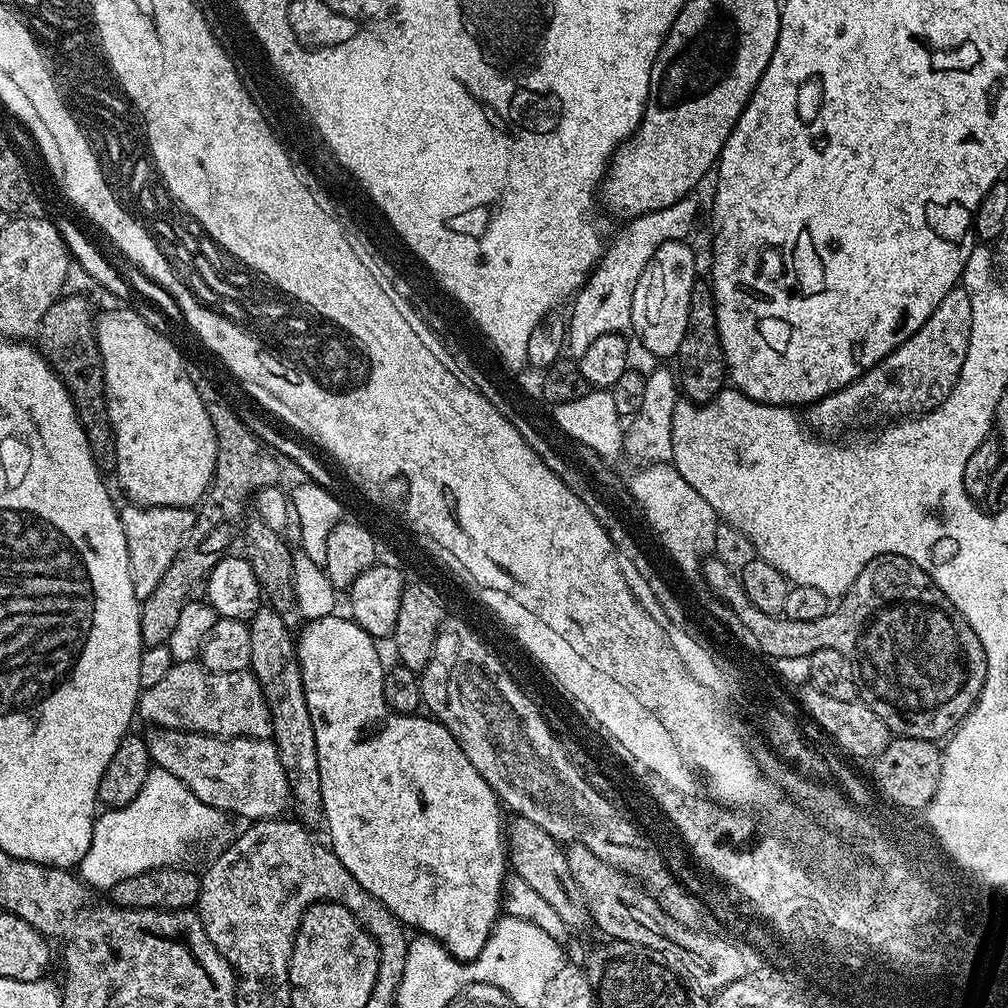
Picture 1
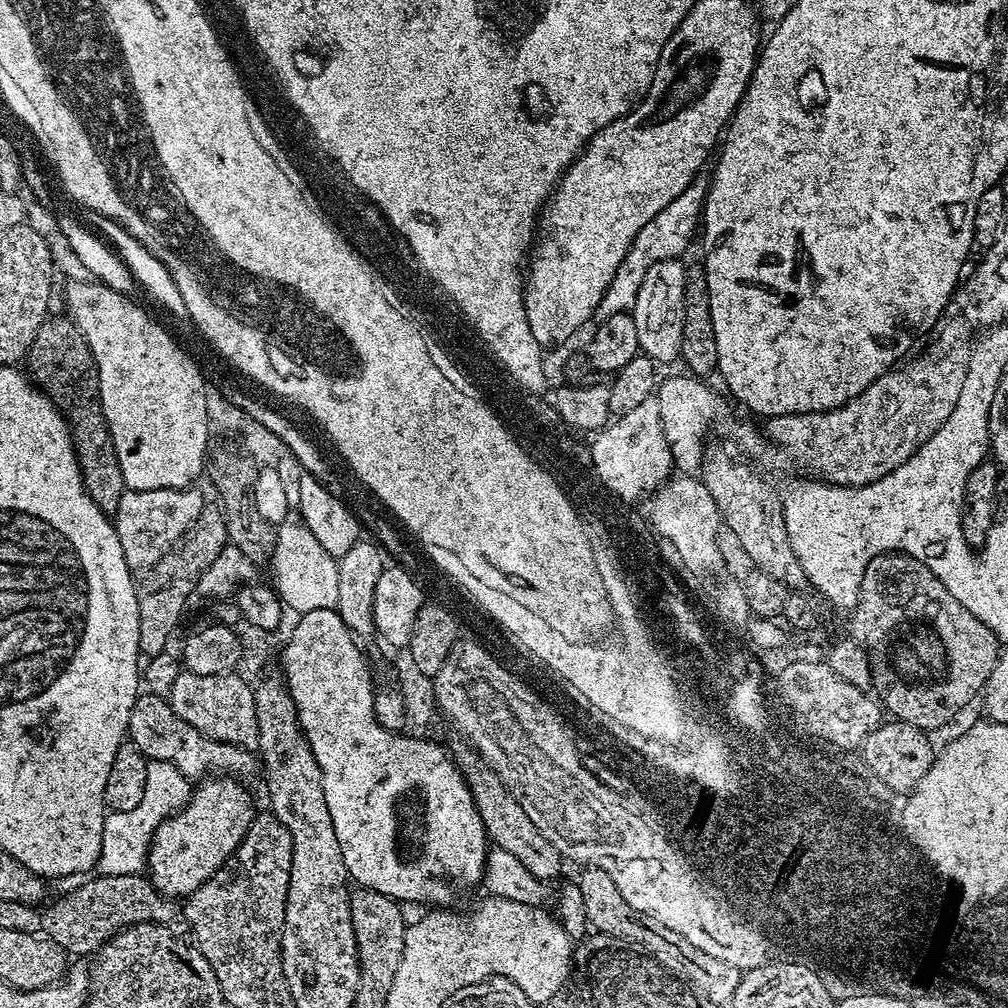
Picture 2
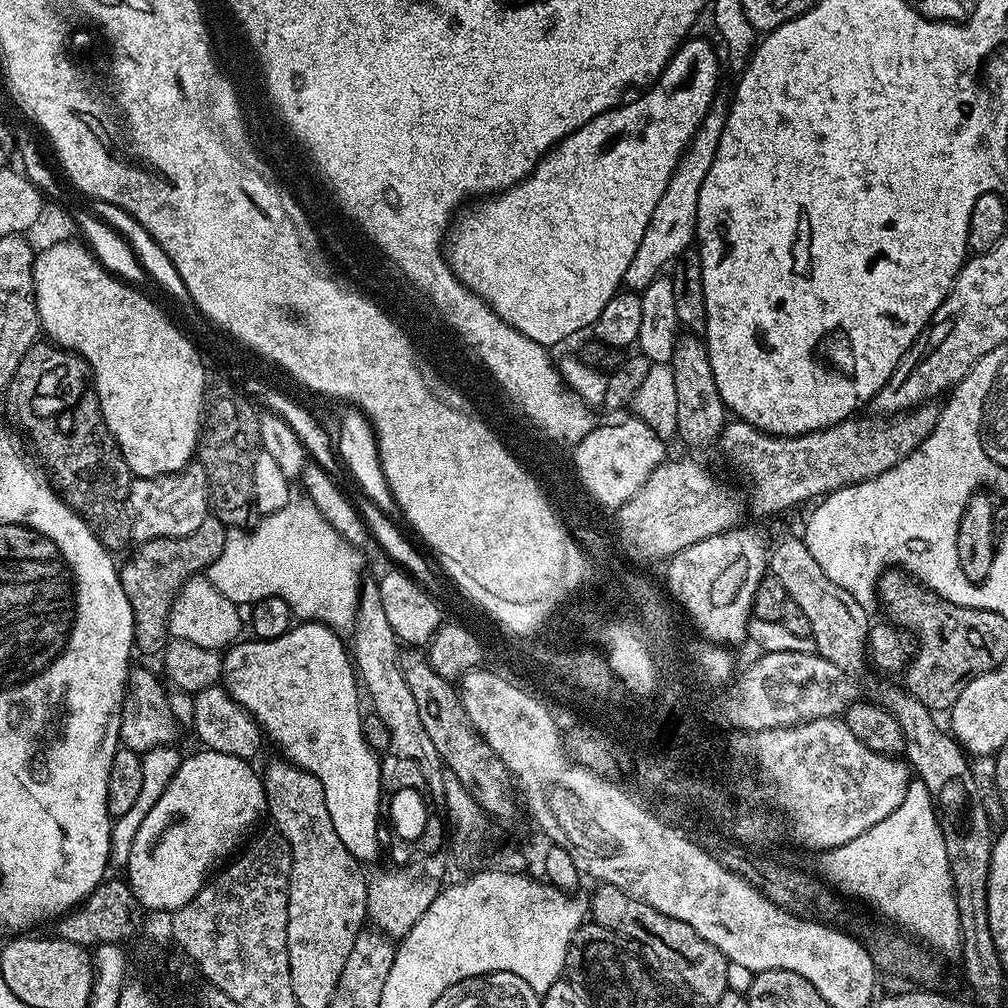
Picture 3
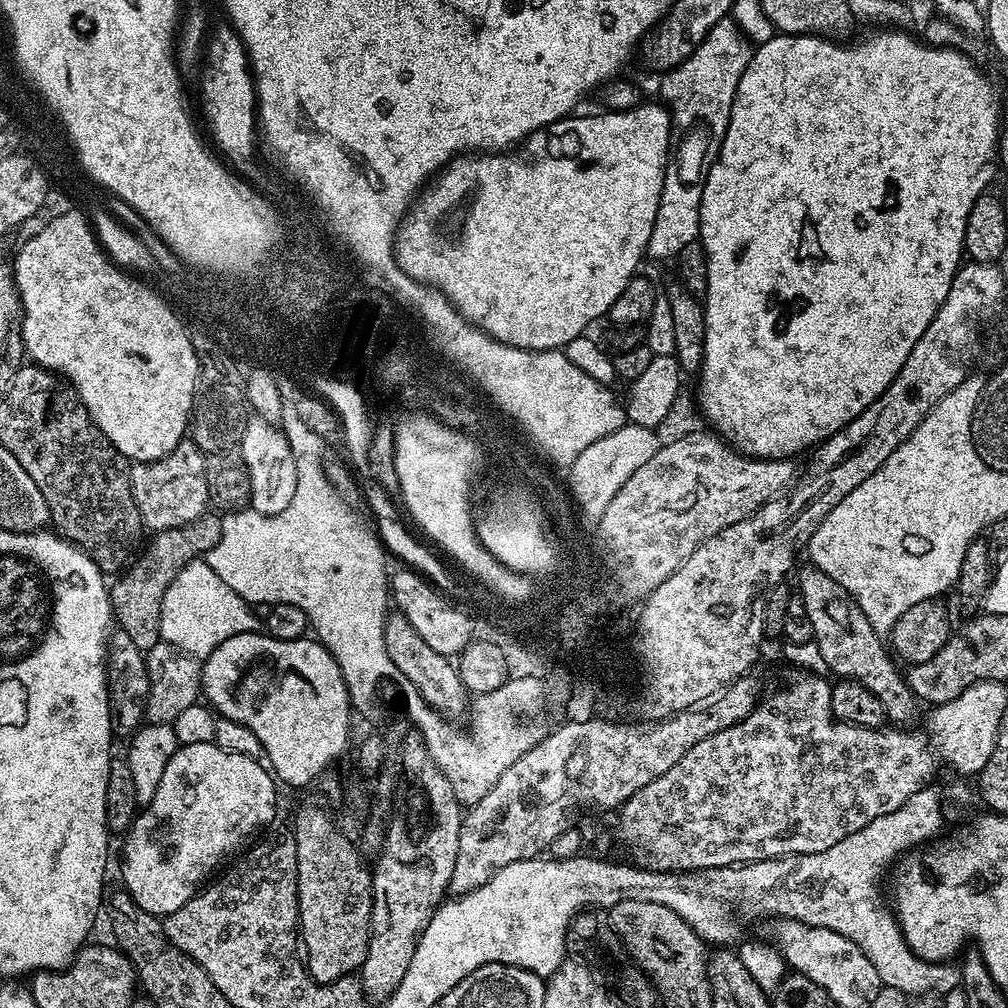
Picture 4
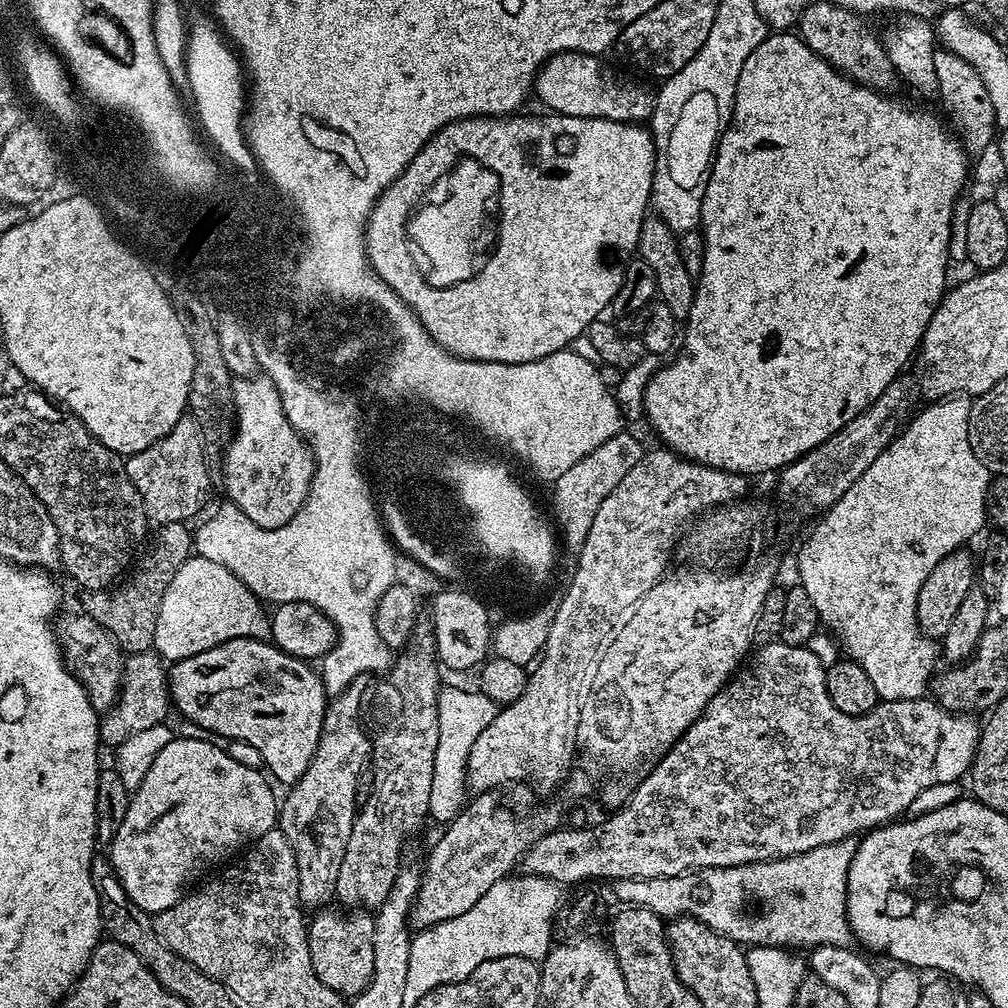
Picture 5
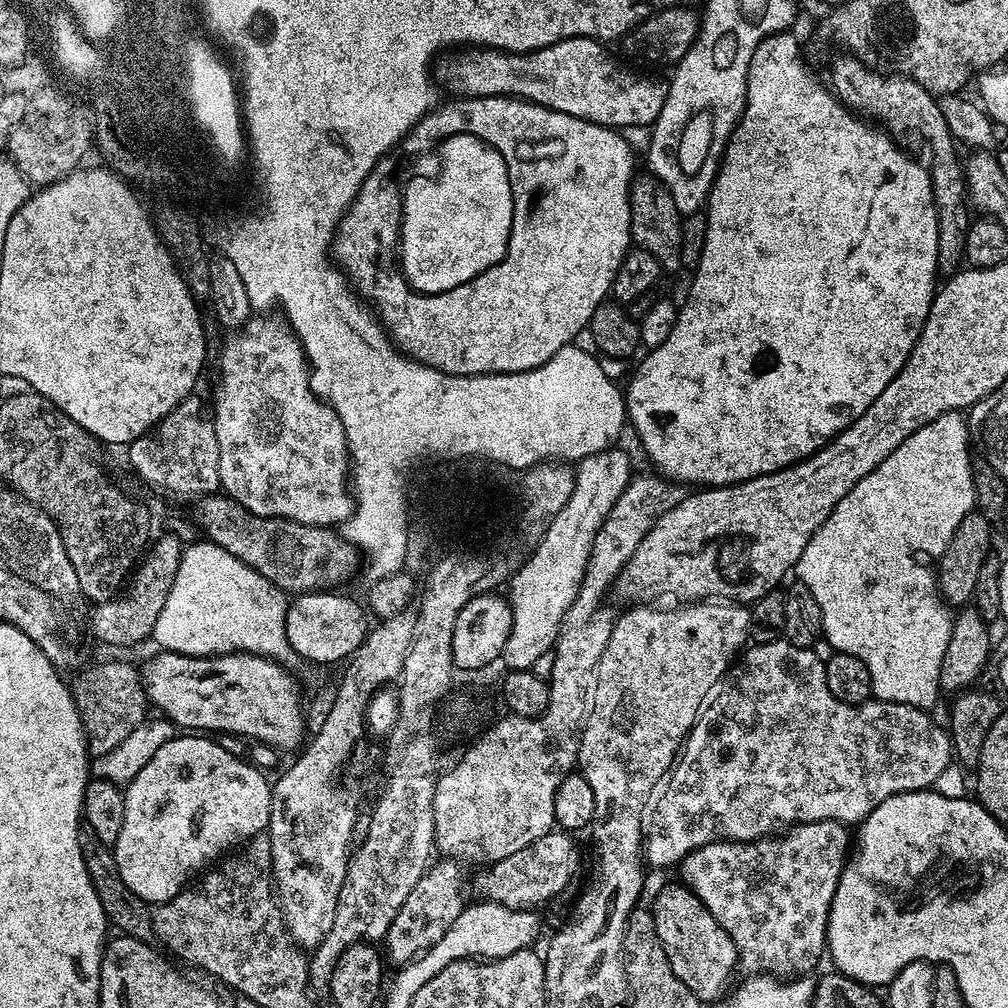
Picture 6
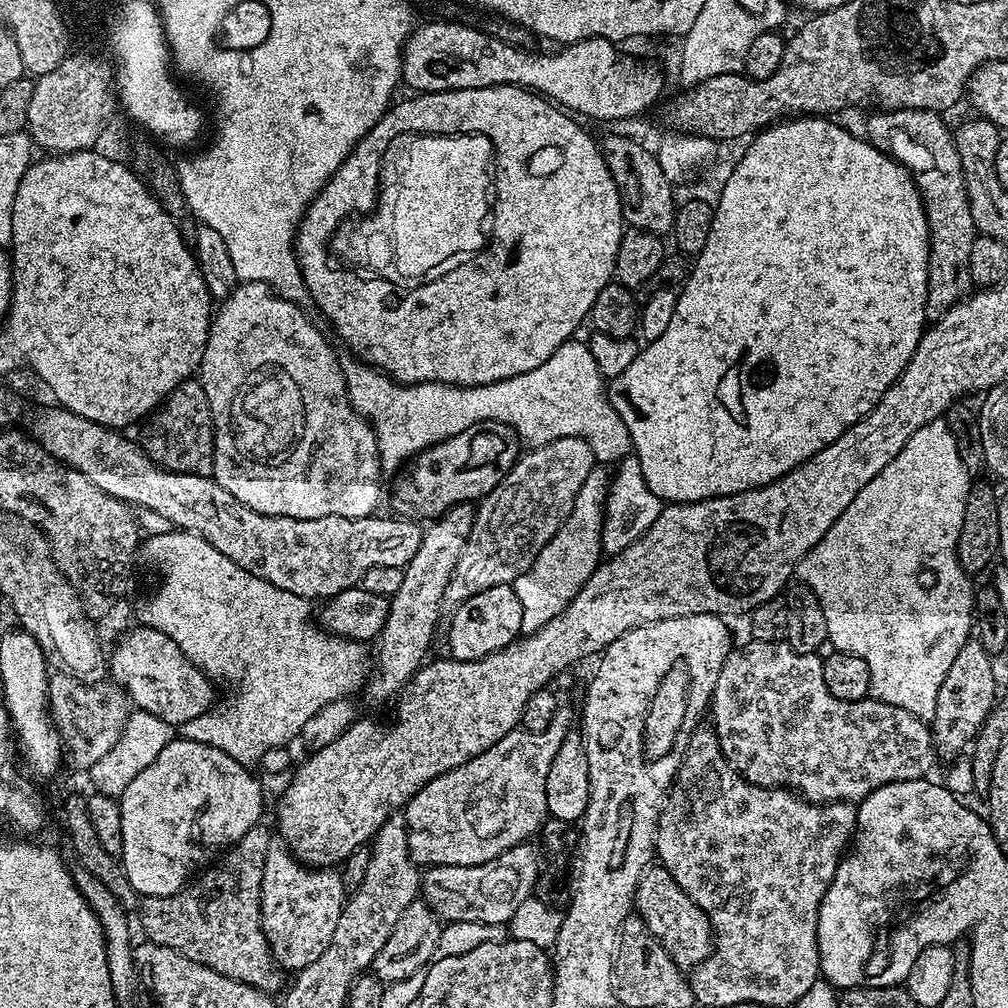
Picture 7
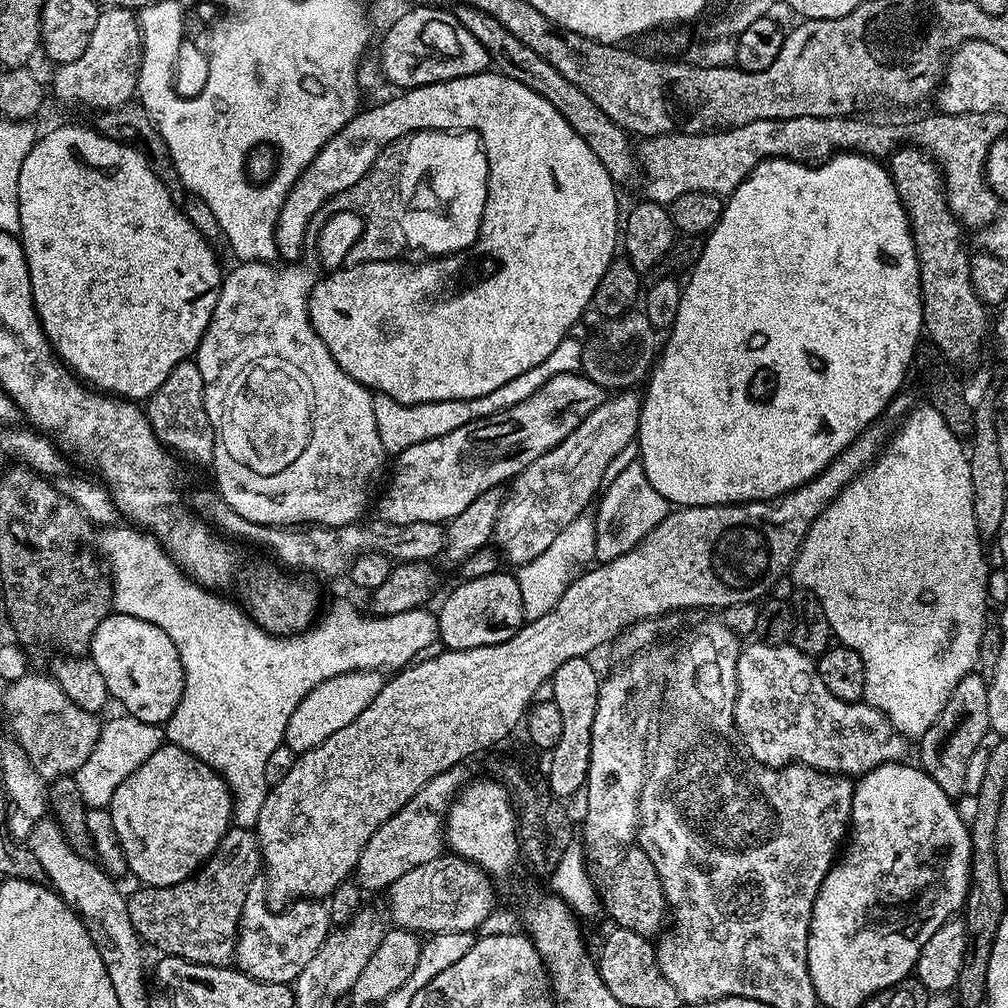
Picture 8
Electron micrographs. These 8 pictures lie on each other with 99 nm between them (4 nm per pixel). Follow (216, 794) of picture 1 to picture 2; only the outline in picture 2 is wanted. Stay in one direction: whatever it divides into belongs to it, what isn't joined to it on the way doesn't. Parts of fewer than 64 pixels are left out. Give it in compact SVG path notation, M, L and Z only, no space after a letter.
M137 696L134 710L130 710L127 739L134 746L138 746L138 750L142 750L142 754L149 760L170 762L170 766L178 766L178 770L182 770L182 774L189 778L204 778L215 774L248 782L258 772L258 756L255 751L209 740L190 723L183 721L163 696Z

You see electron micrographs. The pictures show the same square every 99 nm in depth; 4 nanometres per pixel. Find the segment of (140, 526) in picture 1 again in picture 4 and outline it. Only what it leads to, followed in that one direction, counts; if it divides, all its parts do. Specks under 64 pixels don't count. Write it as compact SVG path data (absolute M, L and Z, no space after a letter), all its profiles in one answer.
M191 438L180 440L178 446L174 446L174 450L170 450L170 454L162 458L145 464L133 463L128 469L128 477L132 497L138 506L140 521L145 529L153 533L186 526L194 522L194 518L209 511L204 455Z

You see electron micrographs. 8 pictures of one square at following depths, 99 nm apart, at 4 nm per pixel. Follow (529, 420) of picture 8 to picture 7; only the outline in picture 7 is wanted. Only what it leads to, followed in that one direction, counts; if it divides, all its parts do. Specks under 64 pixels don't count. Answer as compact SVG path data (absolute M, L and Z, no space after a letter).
M504 424L495 427L500 434L492 434L490 438L484 434L484 438L478 438L480 444L472 444L470 438L466 450L450 450L450 446L444 446L443 440L415 457L392 492L391 511L417 522L431 522L450 511L455 504L479 502L490 495L518 459L518 440L512 429Z

